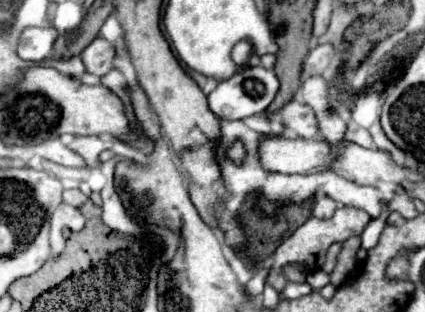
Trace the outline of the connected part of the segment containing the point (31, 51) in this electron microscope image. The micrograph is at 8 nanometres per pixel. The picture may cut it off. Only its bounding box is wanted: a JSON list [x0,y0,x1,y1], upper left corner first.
[18,28,58,62]

